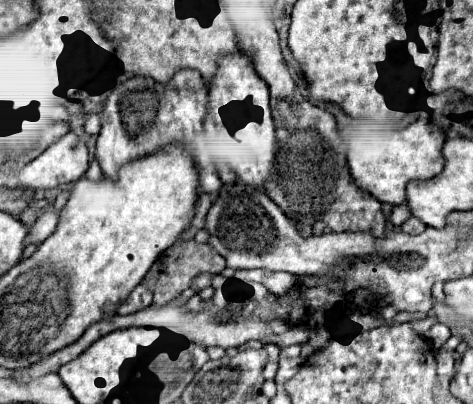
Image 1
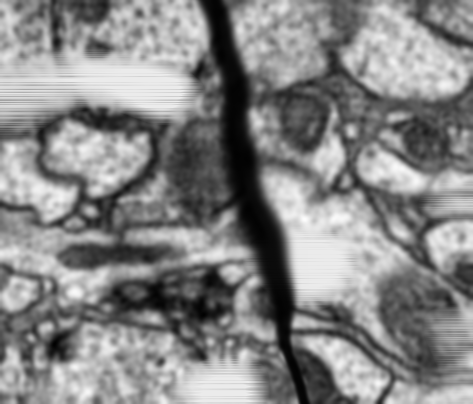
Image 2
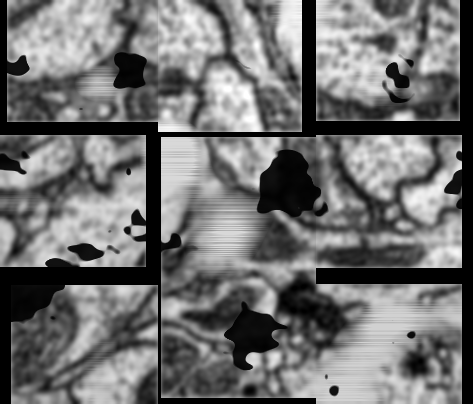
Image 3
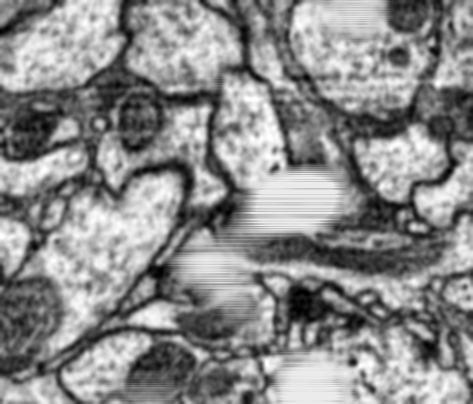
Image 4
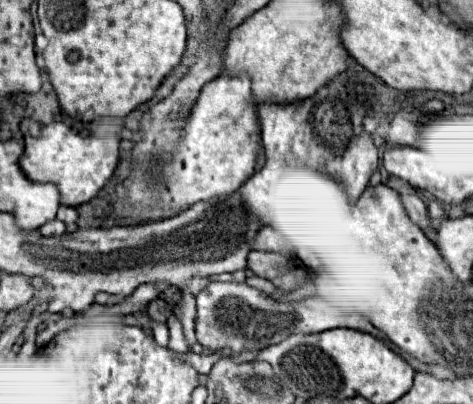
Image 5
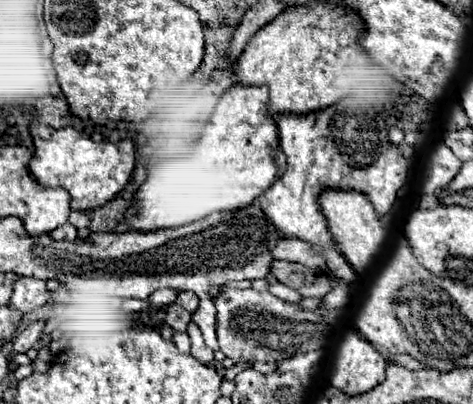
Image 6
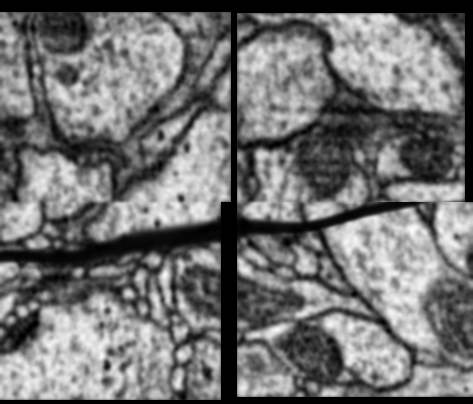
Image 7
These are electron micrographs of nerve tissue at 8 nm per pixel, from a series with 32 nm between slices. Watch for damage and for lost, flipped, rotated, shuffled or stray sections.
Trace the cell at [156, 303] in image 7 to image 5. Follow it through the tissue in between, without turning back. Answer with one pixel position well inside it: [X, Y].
[178, 343]

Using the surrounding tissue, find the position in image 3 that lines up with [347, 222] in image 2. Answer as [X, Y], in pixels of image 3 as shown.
[78, 211]

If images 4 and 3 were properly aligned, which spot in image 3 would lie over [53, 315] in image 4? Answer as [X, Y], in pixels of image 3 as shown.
[64, 330]

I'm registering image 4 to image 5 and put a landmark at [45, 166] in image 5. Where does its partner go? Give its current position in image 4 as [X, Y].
[427, 166]

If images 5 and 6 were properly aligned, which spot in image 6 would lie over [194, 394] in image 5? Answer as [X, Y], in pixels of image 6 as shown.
[219, 403]

